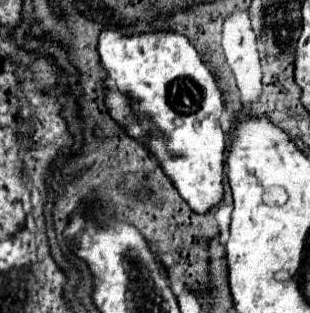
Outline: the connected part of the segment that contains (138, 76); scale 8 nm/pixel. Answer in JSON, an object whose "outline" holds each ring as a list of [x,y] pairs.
{"outline":[[[107,28],[99,34],[97,52],[109,80],[119,90],[127,90],[135,100],[133,108],[137,114],[149,114],[163,132],[163,138],[153,138],[153,150],[157,150],[163,172],[195,214],[207,214],[225,194],[225,134],[219,122],[225,102],[199,52],[177,32],[149,30],[125,34]]]}

